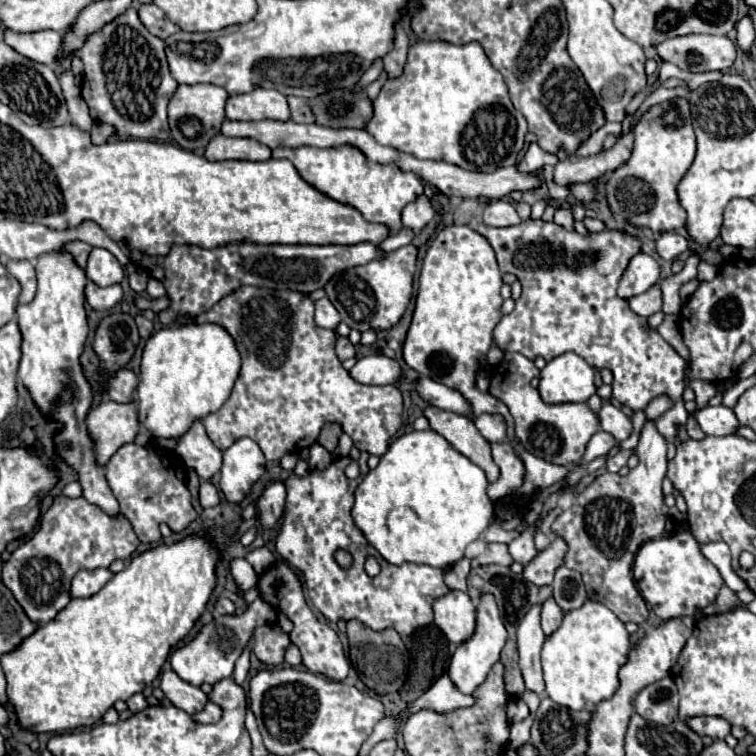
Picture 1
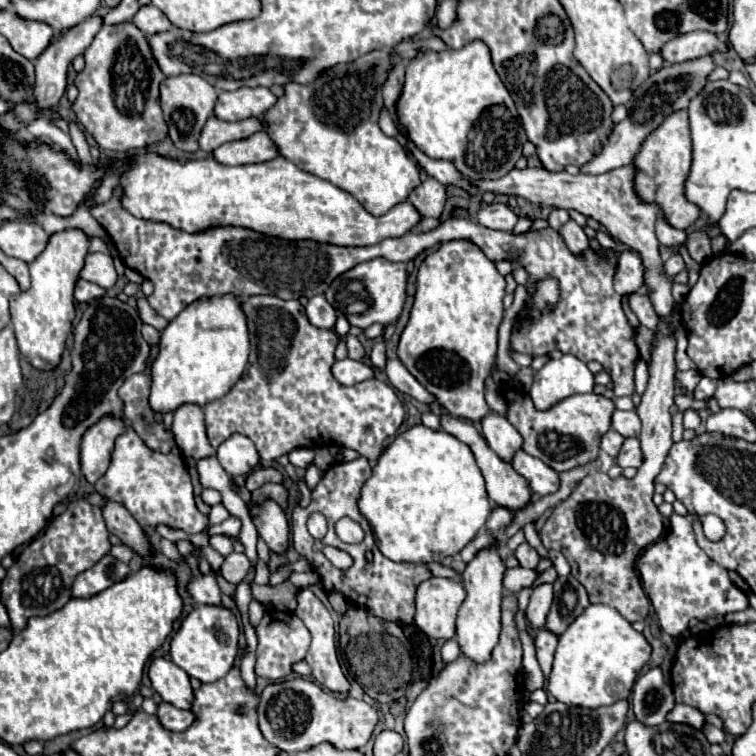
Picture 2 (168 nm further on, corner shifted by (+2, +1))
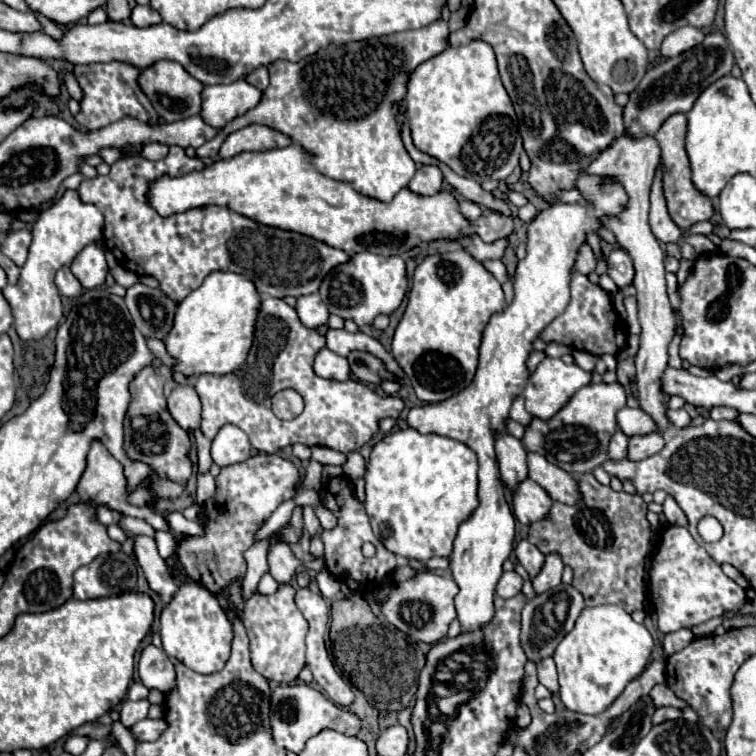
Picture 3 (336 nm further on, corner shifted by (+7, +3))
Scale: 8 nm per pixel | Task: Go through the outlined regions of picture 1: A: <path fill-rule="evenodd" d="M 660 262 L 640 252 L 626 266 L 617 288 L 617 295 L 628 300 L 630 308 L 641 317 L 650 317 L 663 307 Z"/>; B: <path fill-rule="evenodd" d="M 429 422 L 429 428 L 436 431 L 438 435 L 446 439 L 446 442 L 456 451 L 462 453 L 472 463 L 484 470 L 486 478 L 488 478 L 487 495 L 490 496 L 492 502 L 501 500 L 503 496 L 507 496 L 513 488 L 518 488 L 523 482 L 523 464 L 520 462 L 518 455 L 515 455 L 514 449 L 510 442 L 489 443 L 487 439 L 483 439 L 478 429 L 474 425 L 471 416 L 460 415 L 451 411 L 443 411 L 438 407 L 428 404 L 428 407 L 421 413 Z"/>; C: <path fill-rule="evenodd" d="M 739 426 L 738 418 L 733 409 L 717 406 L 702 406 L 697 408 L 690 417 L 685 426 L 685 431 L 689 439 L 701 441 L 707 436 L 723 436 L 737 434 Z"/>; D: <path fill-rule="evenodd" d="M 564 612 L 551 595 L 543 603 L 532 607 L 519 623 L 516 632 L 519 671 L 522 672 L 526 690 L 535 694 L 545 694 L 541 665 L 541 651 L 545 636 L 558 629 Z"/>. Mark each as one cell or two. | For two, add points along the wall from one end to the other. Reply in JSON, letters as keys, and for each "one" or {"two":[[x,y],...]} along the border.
{"A":{"two":[[658,282],[643,292],[628,300]]},"B":{"two":[[490,443],[490,457],[498,469],[498,475],[496,479],[489,482]]},"C":{"two":[[690,417],[694,419],[706,436]]},"D":{"two":[[541,604],[539,613],[540,625],[545,635]]}}

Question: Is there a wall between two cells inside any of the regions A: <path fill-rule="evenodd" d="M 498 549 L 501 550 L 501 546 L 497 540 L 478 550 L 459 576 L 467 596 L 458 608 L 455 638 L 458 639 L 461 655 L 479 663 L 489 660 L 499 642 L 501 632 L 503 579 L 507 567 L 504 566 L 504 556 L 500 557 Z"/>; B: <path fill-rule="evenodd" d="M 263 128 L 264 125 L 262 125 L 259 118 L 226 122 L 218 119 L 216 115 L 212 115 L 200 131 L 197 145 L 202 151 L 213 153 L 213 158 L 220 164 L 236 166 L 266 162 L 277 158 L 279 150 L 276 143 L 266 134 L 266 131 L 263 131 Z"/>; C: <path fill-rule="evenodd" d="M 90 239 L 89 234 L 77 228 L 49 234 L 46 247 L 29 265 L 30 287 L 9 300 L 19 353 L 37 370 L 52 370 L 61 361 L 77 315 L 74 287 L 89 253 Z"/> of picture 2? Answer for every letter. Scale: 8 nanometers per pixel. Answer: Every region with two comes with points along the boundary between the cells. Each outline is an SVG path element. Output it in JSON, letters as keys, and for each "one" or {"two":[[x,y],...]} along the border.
{"A":"one","B":{"two":[[262,130],[256,130],[241,139],[225,141],[213,153]]},"C":"one"}

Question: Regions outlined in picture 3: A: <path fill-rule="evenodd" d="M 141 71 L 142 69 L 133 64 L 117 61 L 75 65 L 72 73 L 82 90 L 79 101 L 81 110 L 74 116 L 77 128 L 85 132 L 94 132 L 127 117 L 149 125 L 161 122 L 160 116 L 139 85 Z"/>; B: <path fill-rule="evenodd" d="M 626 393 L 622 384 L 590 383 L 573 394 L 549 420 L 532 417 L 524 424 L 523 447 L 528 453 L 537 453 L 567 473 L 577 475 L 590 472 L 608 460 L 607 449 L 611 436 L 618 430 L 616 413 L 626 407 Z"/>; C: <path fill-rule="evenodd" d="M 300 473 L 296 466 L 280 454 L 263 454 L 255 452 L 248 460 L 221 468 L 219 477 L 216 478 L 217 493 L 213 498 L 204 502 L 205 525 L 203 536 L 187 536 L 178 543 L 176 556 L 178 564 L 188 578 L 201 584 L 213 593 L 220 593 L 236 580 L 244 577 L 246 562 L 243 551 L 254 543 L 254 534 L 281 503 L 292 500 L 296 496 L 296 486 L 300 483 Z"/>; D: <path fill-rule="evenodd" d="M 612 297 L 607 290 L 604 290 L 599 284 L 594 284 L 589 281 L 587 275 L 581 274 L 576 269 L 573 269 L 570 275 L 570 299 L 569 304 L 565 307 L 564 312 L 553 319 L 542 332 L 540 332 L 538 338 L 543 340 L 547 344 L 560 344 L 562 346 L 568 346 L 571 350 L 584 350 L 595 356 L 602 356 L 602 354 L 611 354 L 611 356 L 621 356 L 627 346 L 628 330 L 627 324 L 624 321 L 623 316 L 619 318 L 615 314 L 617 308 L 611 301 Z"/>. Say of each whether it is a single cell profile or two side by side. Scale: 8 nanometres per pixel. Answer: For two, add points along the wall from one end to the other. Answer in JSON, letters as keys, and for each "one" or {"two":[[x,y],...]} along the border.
{"A":"one","B":"one","C":"one","D":"one"}

